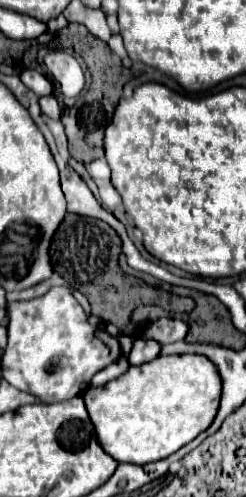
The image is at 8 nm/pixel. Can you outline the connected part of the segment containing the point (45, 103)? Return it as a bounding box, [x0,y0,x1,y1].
[40,95,60,119]

